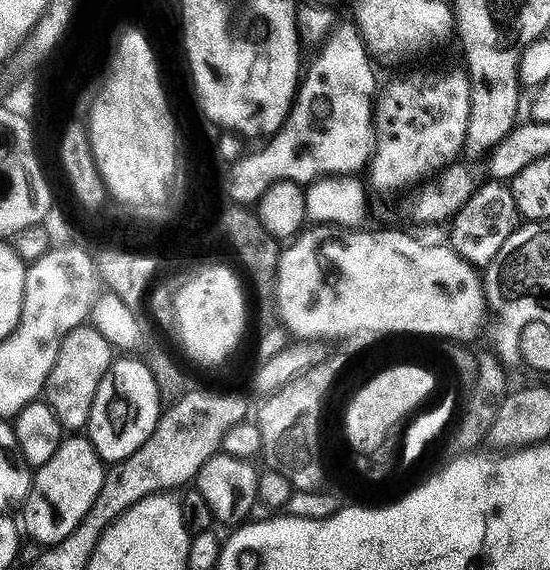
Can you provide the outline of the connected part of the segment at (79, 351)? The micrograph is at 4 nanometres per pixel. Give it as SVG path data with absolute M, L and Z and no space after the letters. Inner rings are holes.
M85 325L68 334L42 396L43 402L54 409L65 432L80 433L87 428L94 409L94 397L113 362L114 348L95 327Z

